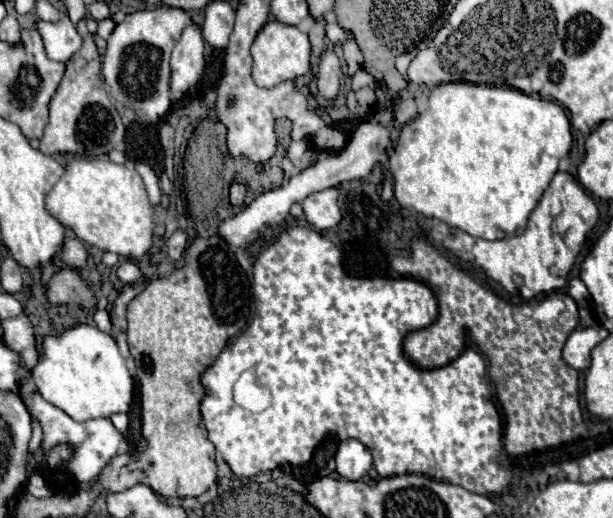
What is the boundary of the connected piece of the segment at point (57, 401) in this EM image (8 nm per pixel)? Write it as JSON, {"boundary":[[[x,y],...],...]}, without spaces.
{"boundary":[[[74,324],[66,328],[62,334],[50,334],[44,336],[42,340],[42,358],[38,360],[36,368],[32,370],[34,382],[42,394],[42,398],[56,408],[64,410],[70,418],[82,422],[90,420],[94,416],[112,416],[114,412],[128,412],[132,404],[132,390],[134,390],[134,380],[126,368],[126,360],[122,358],[118,344],[114,338],[96,326],[88,324]]]}

